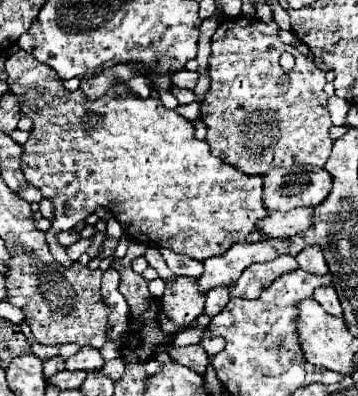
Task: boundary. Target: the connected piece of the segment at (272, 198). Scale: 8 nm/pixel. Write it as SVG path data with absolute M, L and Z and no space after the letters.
M293 165L293 167L275 167L263 175L263 207L269 211L291 211L295 207L317 207L325 201L331 191L333 181L329 173L313 165Z

